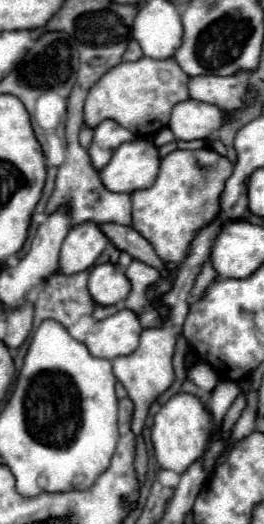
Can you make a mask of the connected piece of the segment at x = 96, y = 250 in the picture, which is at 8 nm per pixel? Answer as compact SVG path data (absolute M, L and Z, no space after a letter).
M78 224L74 228L70 228L66 240L62 242L62 250L60 250L60 274L78 274L84 270L90 270L96 262L96 258L102 254L102 250L106 248L108 238L100 232L98 224Z

